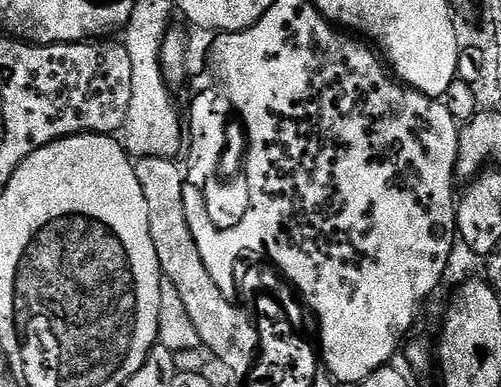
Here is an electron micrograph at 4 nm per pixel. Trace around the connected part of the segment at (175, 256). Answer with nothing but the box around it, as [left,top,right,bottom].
[134,157,249,363]

